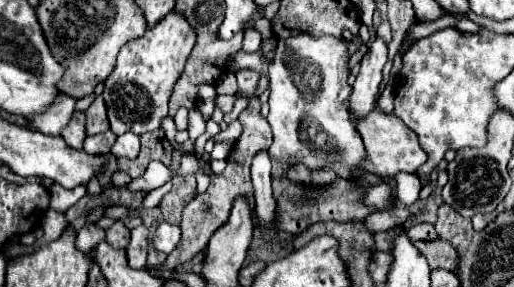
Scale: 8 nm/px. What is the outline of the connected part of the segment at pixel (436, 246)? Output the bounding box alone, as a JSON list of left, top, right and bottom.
[414,240,456,270]

